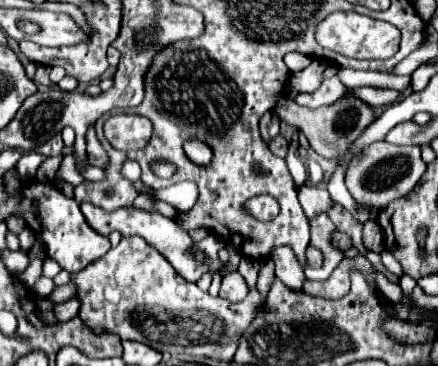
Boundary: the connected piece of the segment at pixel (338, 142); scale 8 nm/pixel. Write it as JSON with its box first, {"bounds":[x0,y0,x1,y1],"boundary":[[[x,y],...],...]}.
{"bounds":[274,94,374,158],"boundary":[[[278,94],[278,102],[276,102],[274,112],[280,116],[282,122],[286,122],[286,124],[298,128],[300,132],[304,132],[310,146],[324,158],[344,156],[346,150],[352,146],[352,142],[360,136],[360,132],[374,120],[372,110],[364,102],[360,102],[356,98],[350,98],[350,100],[342,98],[332,106],[322,106],[322,108],[312,110],[312,108],[298,106],[290,98],[286,98],[284,94]]]}

